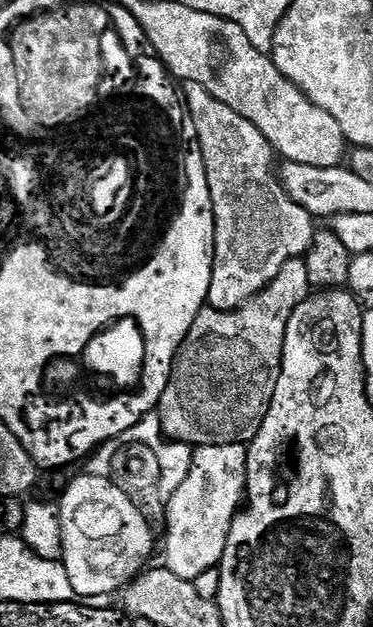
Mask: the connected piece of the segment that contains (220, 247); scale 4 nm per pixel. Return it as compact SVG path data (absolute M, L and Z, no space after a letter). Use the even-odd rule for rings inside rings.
M183 83L181 98L187 108L187 118L195 126L209 193L213 197L215 260L207 306L232 311L268 287L273 277L281 273L285 261L306 256L317 223L284 189L277 174L277 156L257 125L217 101L205 85Z

